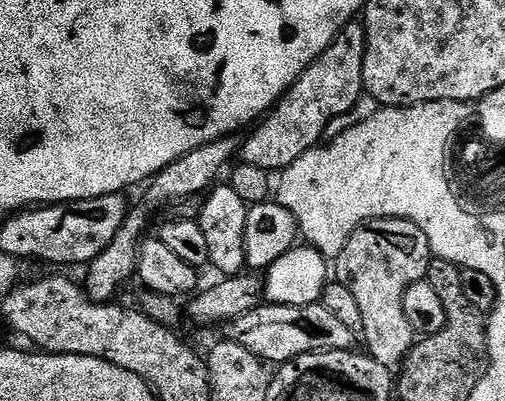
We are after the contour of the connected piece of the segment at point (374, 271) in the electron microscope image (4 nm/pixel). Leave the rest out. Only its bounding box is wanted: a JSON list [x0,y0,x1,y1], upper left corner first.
[337,219,431,369]

